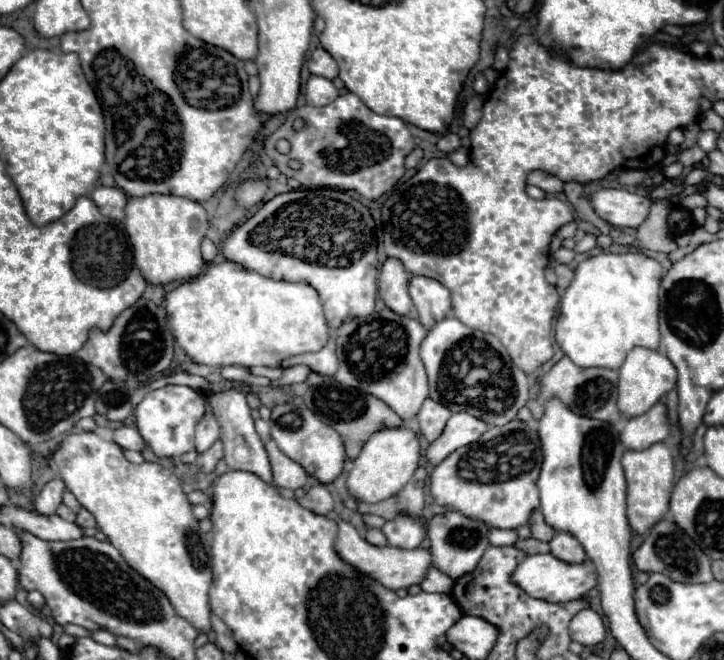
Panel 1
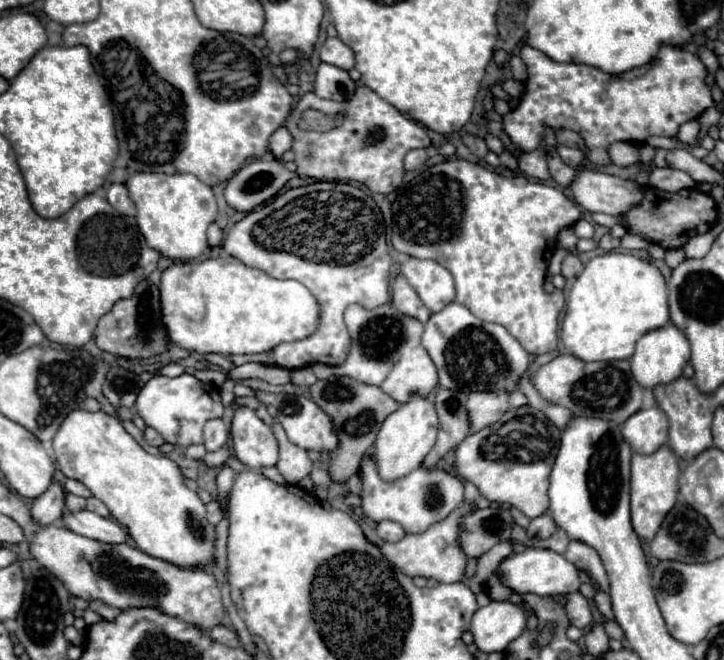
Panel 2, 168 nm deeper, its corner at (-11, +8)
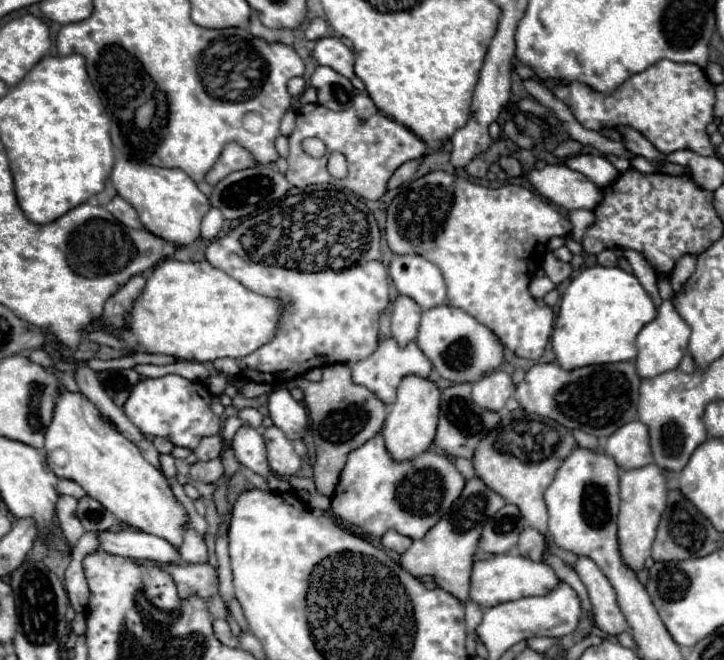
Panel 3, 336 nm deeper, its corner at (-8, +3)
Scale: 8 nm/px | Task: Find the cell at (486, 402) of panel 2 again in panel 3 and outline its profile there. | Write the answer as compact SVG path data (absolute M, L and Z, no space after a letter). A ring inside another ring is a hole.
M498 369L490 375L484 375L472 385L472 399L476 405L492 411L502 411L506 401L514 395L514 383L510 373Z

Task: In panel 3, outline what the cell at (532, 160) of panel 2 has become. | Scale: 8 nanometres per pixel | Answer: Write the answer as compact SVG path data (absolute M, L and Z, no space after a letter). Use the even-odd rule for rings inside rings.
M498 157L498 165L508 173L508 177L520 177L522 175L522 167L514 157Z

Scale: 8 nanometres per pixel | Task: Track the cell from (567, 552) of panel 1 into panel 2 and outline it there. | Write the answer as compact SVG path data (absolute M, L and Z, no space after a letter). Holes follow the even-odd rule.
M571 540L567 546L567 552L565 552L565 558L569 562L573 562L579 570L587 572L593 580L597 580L603 590L609 590L609 582L607 582L603 562L591 546L587 546L585 542L579 542L579 540Z

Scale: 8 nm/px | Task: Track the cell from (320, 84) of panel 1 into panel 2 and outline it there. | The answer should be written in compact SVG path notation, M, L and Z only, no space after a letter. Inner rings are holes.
M321 64L317 68L315 94L319 98L329 98L329 100L343 102L343 100L353 96L355 86L357 84L349 78L347 70L341 70L341 68L331 66L331 64Z

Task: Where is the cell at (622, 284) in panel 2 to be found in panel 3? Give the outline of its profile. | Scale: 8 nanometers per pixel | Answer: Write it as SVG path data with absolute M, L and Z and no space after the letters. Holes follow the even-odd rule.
M590 267L580 271L560 301L560 313L552 333L552 351L566 371L586 365L632 361L636 335L656 317L656 307L636 275L620 267Z

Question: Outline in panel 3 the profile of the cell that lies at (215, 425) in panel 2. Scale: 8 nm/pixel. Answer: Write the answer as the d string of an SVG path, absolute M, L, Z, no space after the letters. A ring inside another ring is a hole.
M220 435L204 437L204 439L200 441L200 445L194 449L194 455L196 455L200 461L216 459L216 457L220 457L220 453L222 453L222 439L220 439Z

